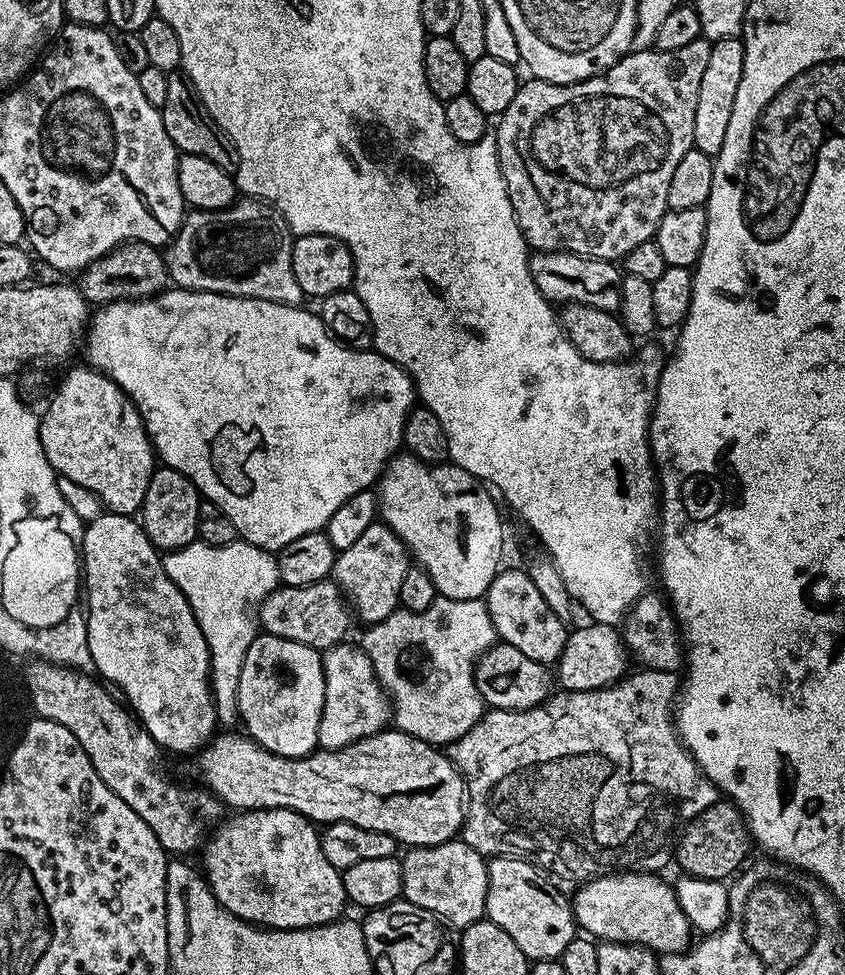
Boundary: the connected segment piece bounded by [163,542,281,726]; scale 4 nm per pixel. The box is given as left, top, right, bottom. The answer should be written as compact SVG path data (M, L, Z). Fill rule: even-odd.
M193 542L167 553L163 562L166 574L196 611L196 621L208 643L216 719L224 726L235 725L232 723L237 723L240 714L238 682L242 678L242 662L258 634L257 609L275 588L281 587L276 556L243 542L230 546Z

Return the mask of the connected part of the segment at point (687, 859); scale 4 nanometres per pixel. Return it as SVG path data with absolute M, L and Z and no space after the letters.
M717 799L716 803L702 810L702 814L687 821L680 834L680 841L677 839L674 844L674 860L675 863L680 863L681 873L694 878L727 881L735 877L749 859L748 822L740 813L740 809L727 799Z

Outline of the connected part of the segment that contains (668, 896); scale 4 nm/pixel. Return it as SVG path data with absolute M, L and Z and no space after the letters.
M621 871L595 877L575 889L572 913L589 937L610 944L643 944L649 952L675 954L693 943L692 923L682 912L675 887L656 874Z

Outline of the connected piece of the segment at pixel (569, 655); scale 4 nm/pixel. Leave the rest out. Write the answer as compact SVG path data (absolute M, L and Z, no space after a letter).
M587 622L581 628L572 628L566 638L565 648L554 664L554 680L563 691L585 692L617 684L629 675L630 653L623 635L613 625Z

